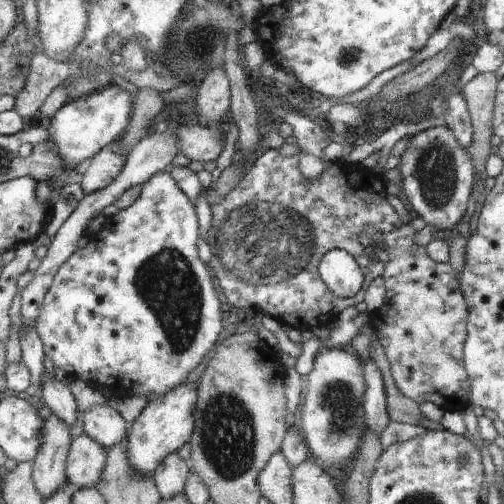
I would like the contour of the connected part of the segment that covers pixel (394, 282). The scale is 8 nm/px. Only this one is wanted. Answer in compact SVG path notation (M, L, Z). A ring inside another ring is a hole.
M410 221L407 224L400 225L398 229L394 229L390 232L380 232L382 236L380 245L388 251L389 255L388 262L383 265L384 271L381 276L385 282L386 296L384 304L370 314L369 324L377 333L377 340L380 342L380 346L382 346L382 349L384 350L388 364L390 364L392 378L394 378L398 390L400 390L404 396L413 400L417 405L420 405L421 402L434 402L434 404L438 404L444 411L462 411L471 404L471 382L470 378L468 378L468 374L466 374L466 368L464 368L464 342L467 337L468 311L466 310L464 296L462 296L462 291L460 290L459 278L455 275L454 268L452 268L452 265L450 265L449 262L438 263L432 260L426 252L426 247L416 246L416 240L414 240L414 234L416 234L416 232L418 232L418 230L412 226Z

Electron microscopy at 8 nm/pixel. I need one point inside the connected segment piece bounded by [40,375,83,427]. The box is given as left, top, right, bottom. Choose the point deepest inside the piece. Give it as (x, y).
(59, 396)

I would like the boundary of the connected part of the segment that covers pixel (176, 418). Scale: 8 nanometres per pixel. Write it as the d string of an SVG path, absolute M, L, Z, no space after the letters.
M186 382L168 392L166 396L158 396L150 401L143 415L131 425L130 464L136 474L152 476L166 462L172 452L179 452L192 440L196 432L198 410L198 386L194 382Z

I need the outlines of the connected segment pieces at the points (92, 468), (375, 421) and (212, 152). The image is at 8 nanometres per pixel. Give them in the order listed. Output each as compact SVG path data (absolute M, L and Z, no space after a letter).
M84 432L73 440L67 465L69 482L77 489L97 488L109 466L109 450Z
M371 359L363 362L362 374L364 374L364 384L366 384L366 392L362 398L364 398L363 407L366 412L367 428L372 428L374 434L379 437L391 421L386 412L383 376Z
M195 122L183 124L178 130L180 153L198 162L217 160L225 147L223 134L217 128L201 127Z

